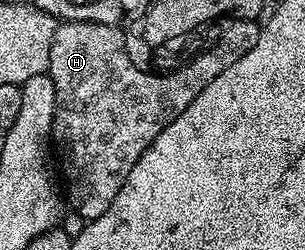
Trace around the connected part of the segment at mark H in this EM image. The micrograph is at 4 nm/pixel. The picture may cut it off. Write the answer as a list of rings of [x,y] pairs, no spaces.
[[[84,17],[77,18],[75,21],[64,21],[57,26],[54,33],[54,45],[50,45],[50,61],[46,72],[54,81],[54,93],[56,94],[52,142],[59,158],[60,155],[64,158],[64,175],[62,171],[62,179],[63,182],[64,179],[68,182],[68,191],[66,187],[67,202],[70,204],[71,210],[80,214],[84,220],[102,217],[102,213],[106,213],[106,209],[110,209],[110,205],[114,202],[114,197],[118,197],[118,189],[122,189],[126,177],[130,177],[130,169],[134,169],[138,157],[142,157],[142,153],[146,153],[146,149],[156,140],[158,133],[162,133],[162,129],[166,129],[166,125],[170,125],[170,121],[174,121],[174,117],[181,115],[186,109],[186,105],[190,105],[190,101],[194,101],[194,97],[198,97],[198,93],[202,93],[202,89],[206,89],[206,85],[210,85],[210,81],[214,81],[214,77],[218,77],[218,73],[222,73],[222,69],[230,69],[230,65],[234,65],[234,61],[238,61],[238,57],[246,57],[246,53],[250,53],[250,49],[254,49],[254,45],[260,36],[261,28],[261,24],[256,19],[229,18],[225,23],[228,24],[225,25],[224,32],[217,37],[216,44],[209,51],[202,52],[197,59],[190,60],[185,67],[180,67],[177,71],[170,72],[169,75],[151,75],[153,73],[151,70],[136,67],[134,61],[130,61],[130,57],[126,57],[124,32],[119,26],[111,27],[101,23],[93,23]]]

